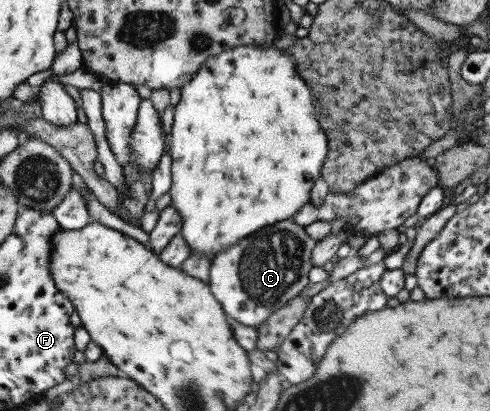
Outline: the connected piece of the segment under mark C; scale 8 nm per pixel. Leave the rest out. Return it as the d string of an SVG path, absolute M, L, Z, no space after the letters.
M285 219L263 227L258 232L251 233L233 243L230 247L221 249L209 261L209 286L212 297L221 305L228 320L237 321L242 325L253 327L264 325L265 319L276 309L287 304L303 289L311 286L308 282L308 270L311 265L311 251L316 242L305 232L304 227L296 225L291 219Z

